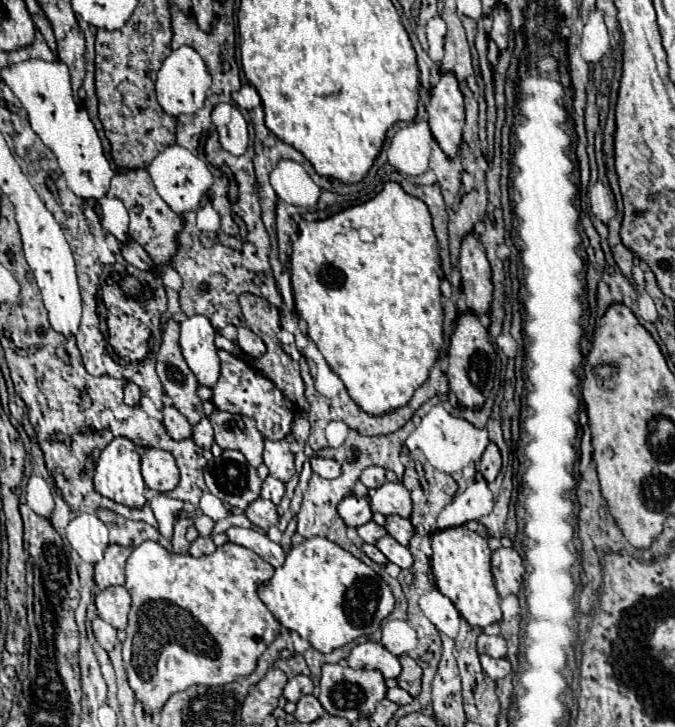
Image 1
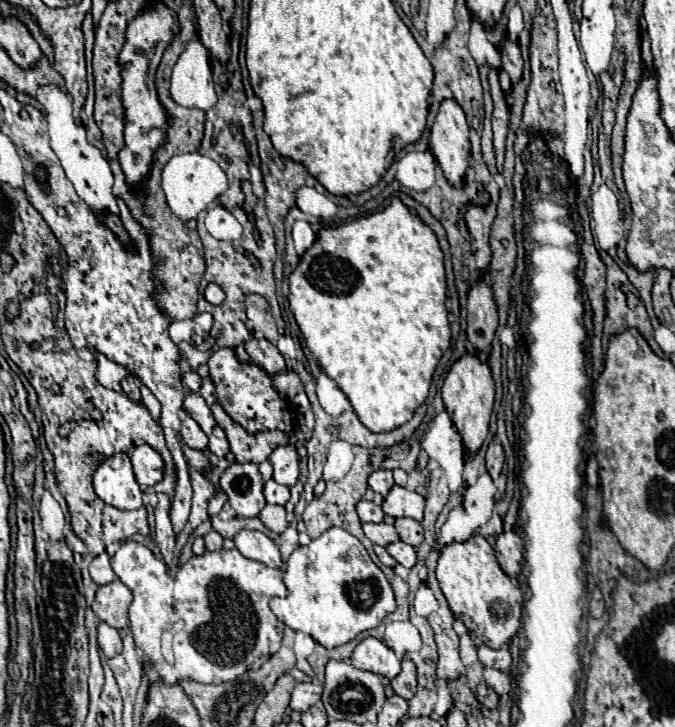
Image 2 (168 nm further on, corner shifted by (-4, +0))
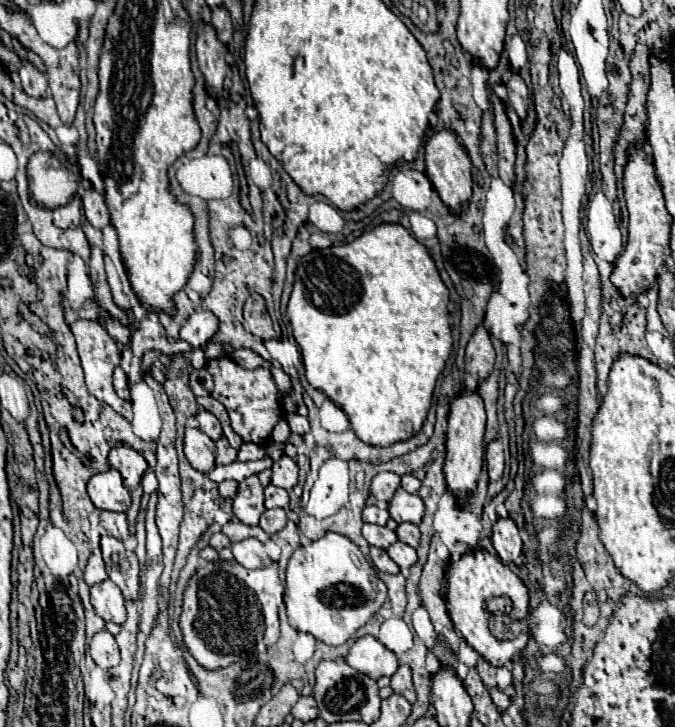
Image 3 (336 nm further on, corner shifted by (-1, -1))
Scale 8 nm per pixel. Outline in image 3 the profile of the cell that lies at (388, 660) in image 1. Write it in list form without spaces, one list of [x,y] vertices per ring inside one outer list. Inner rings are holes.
[[[370,635],[356,639],[346,655],[346,663],[370,679],[380,679],[384,675],[392,677],[392,673],[398,669],[396,655]]]

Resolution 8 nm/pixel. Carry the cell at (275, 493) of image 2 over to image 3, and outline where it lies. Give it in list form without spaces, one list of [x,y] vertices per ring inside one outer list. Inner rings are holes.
[[[272,483],[264,489],[266,493],[266,507],[268,509],[274,509],[274,507],[282,507],[282,509],[288,509],[288,491],[286,489],[280,489],[280,487],[274,487]]]

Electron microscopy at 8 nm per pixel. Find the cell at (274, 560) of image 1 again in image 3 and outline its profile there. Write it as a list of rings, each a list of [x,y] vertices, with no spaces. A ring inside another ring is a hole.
[[[252,537],[234,543],[232,553],[234,553],[234,559],[246,569],[258,569],[258,567],[272,563],[272,559],[264,551],[264,545]]]

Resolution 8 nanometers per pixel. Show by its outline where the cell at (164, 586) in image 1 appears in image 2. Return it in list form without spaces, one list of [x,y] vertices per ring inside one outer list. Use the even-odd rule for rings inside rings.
[[[123,542],[113,554],[111,566],[133,592],[129,626],[135,646],[143,654],[143,662],[157,670],[163,684],[171,686],[181,680],[201,684],[231,682],[259,668],[279,650],[285,624],[271,612],[269,600],[287,594],[283,570],[245,558],[233,548],[193,556],[175,574],[169,574],[165,562],[139,542]],[[225,582],[229,582],[227,588]],[[243,594],[251,600],[249,608]]]

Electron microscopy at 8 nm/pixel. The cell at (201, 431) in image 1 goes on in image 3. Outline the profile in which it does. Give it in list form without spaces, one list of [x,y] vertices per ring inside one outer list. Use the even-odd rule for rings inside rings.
[[[220,437],[220,441],[216,441],[216,451],[218,451],[218,457],[216,457],[218,465],[230,465],[230,463],[236,461],[238,449],[230,447],[230,443],[228,443],[226,437]]]

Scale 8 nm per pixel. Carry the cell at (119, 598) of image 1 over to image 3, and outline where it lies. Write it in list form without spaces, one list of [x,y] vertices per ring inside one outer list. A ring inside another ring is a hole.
[[[110,579],[90,587],[90,601],[94,605],[96,615],[102,617],[104,621],[114,621],[118,625],[124,623],[124,617],[126,617],[124,597]]]

